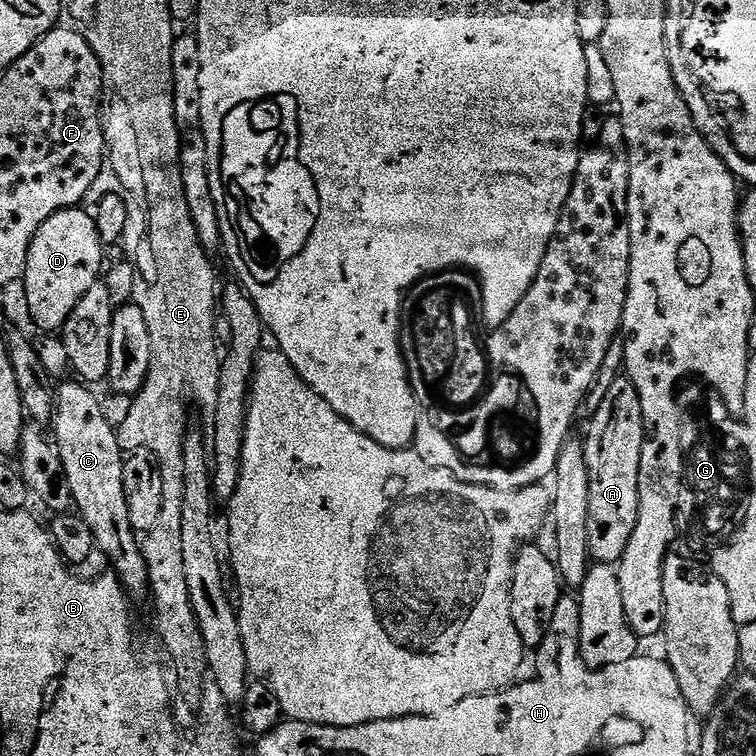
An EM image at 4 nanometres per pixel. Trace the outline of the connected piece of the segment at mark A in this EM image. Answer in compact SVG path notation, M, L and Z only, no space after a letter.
M620 376L607 388L583 441L589 472L588 542L590 558L595 563L619 563L634 532L644 438L640 396L629 378Z

